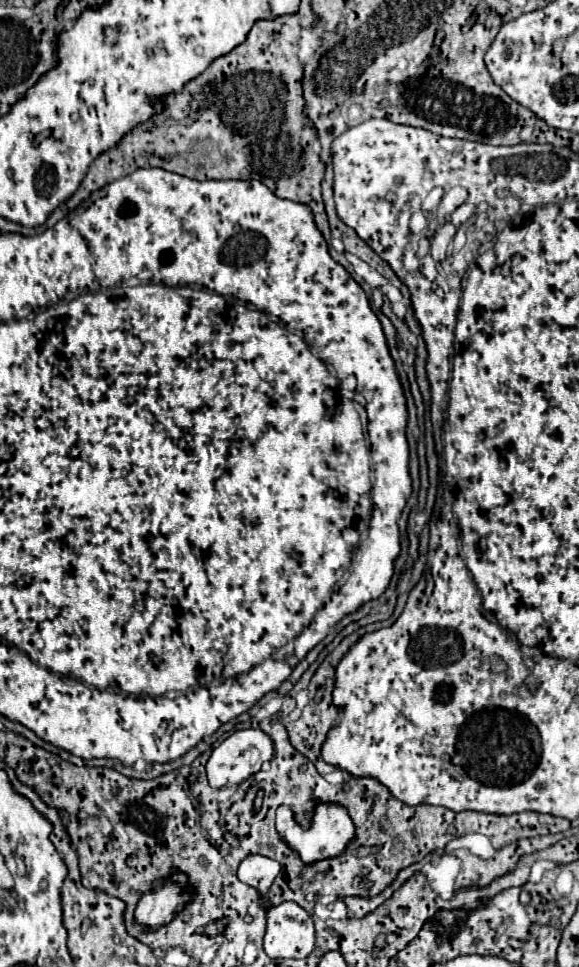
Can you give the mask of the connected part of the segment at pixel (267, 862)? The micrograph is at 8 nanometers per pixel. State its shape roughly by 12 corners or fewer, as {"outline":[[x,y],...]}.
{"outline":[[255,854],[240,863],[241,882],[265,897],[281,867]]}

